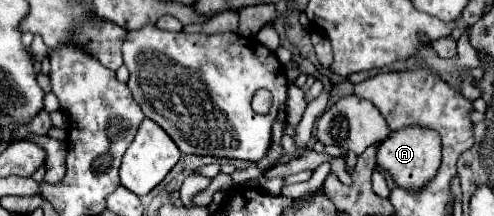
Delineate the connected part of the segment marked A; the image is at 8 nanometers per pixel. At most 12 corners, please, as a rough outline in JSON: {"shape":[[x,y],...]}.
{"shape":[[394,130],[378,166],[402,188],[420,188],[440,166],[438,132]]}

